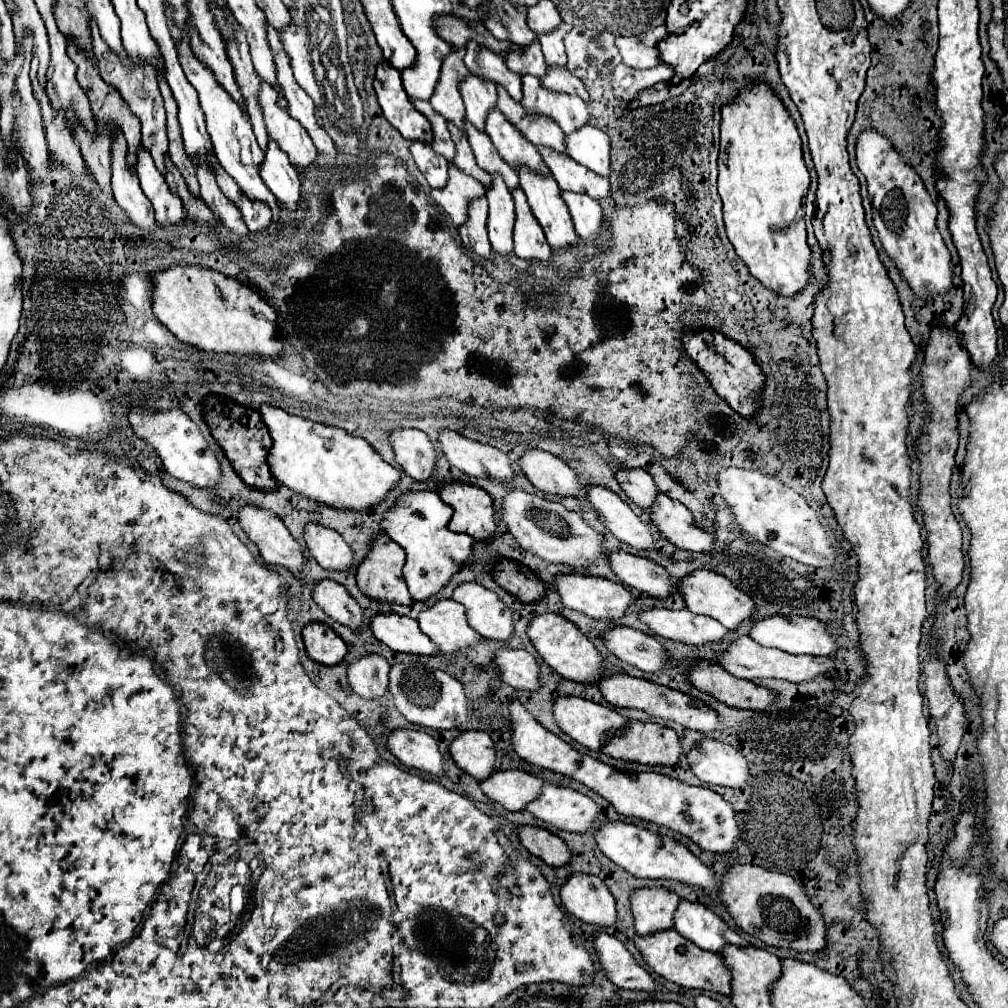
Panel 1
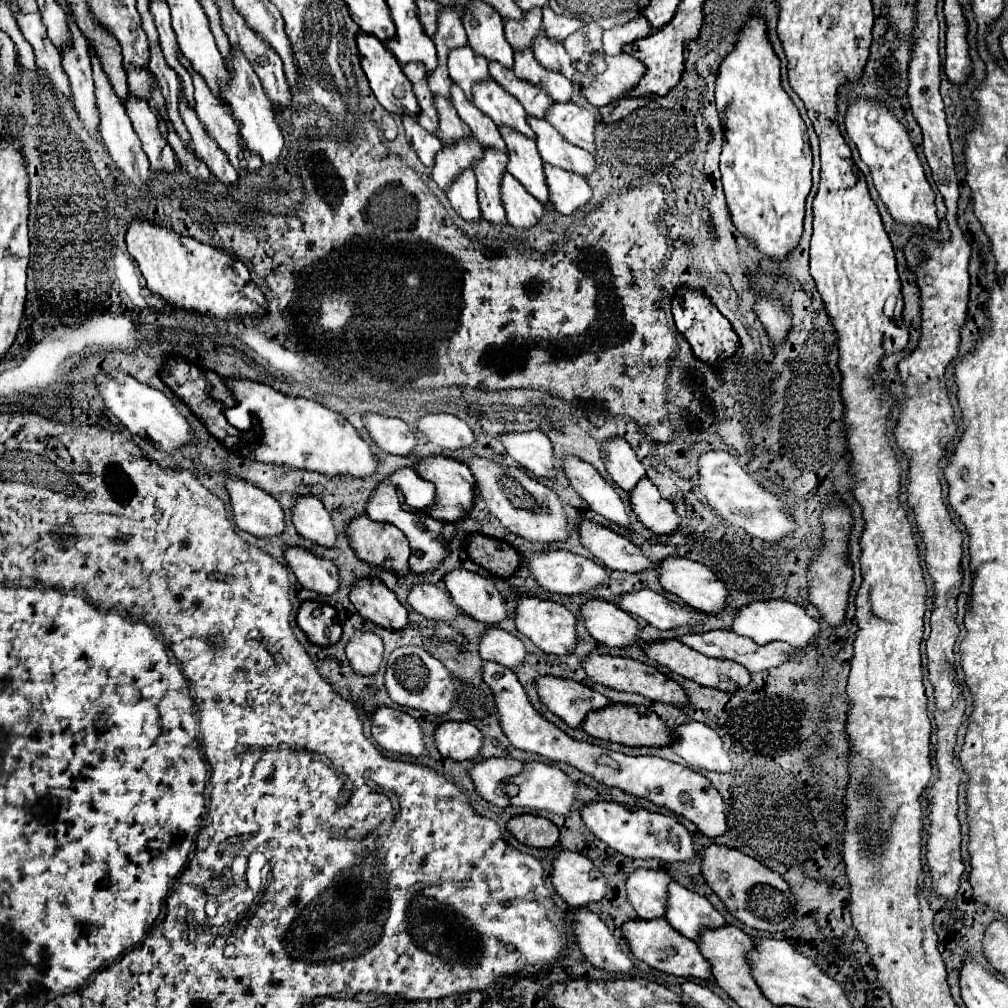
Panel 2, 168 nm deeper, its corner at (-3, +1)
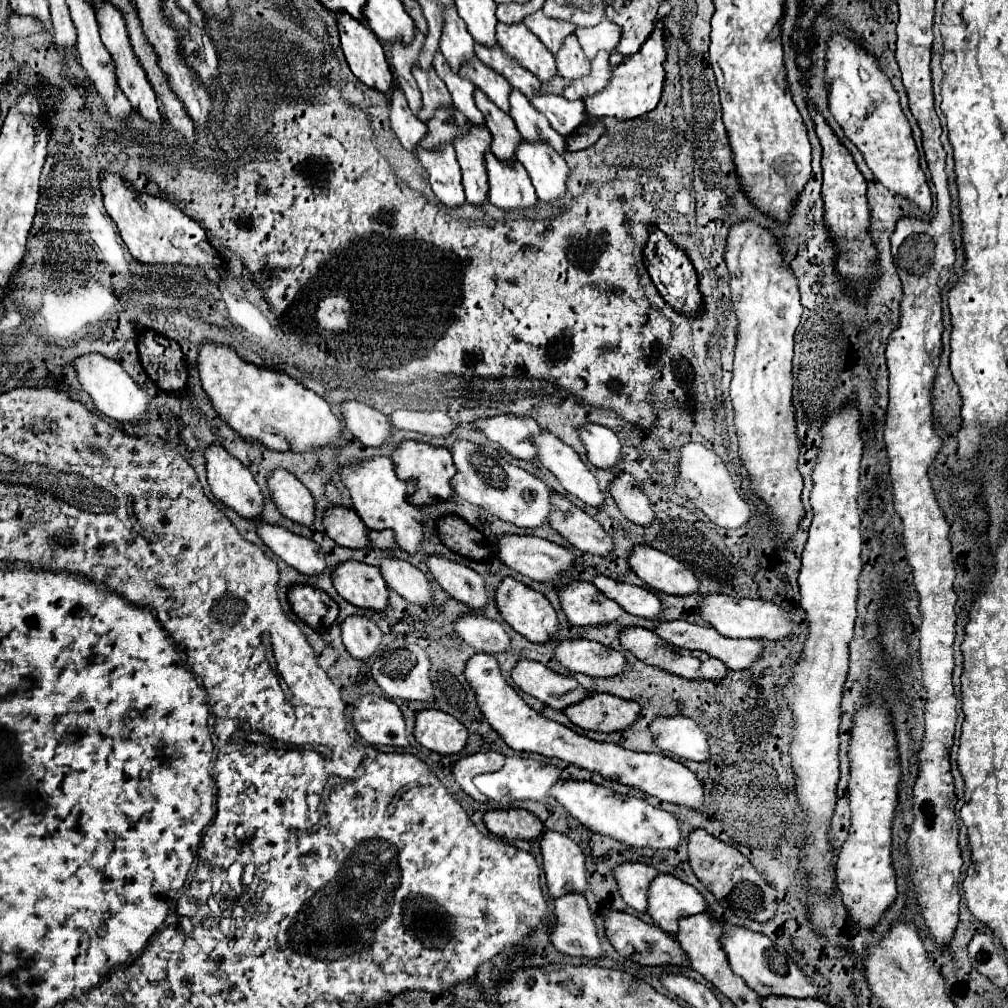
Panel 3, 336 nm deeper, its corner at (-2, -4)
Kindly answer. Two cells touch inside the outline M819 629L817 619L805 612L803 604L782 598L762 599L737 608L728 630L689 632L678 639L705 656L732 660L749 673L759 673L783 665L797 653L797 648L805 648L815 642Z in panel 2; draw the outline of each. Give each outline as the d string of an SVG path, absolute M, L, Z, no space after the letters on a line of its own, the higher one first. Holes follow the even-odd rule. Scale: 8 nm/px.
M782 598L762 599L737 608L733 622L731 622L731 628L729 628L732 632L740 634L740 636L747 636L760 645L783 641L793 646L794 649L802 649L815 642L819 629L820 624L817 619L805 612L803 604Z
M711 630L710 632L689 632L678 638L685 646L701 652L710 658L723 658L737 662L744 666L749 673L759 673L761 671L774 669L783 665L789 658L797 653L793 646L783 641L768 642L768 644L760 645L755 643L753 639L747 636L740 636L731 630Z

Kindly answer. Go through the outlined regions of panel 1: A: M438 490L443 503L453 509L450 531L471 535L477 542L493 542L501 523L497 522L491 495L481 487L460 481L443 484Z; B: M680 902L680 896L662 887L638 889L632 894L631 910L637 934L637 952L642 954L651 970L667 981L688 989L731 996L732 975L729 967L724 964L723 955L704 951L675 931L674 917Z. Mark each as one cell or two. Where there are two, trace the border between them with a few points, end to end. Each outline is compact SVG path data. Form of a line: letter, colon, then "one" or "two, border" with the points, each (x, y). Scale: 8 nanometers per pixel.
A: one
B: two, border (673, 928), (655, 932), (637, 936)

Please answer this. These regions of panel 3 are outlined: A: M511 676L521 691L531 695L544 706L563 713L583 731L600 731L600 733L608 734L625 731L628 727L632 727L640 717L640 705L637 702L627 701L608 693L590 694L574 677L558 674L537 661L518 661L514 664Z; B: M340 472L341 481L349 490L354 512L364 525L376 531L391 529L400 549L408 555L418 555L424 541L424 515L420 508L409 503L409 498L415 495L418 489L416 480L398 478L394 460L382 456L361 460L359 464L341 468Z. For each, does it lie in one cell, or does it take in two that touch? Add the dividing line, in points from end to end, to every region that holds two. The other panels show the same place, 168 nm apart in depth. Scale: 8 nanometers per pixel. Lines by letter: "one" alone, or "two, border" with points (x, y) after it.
A: two, border (589, 693), (579, 702), (571, 704), (562, 712)
B: one

